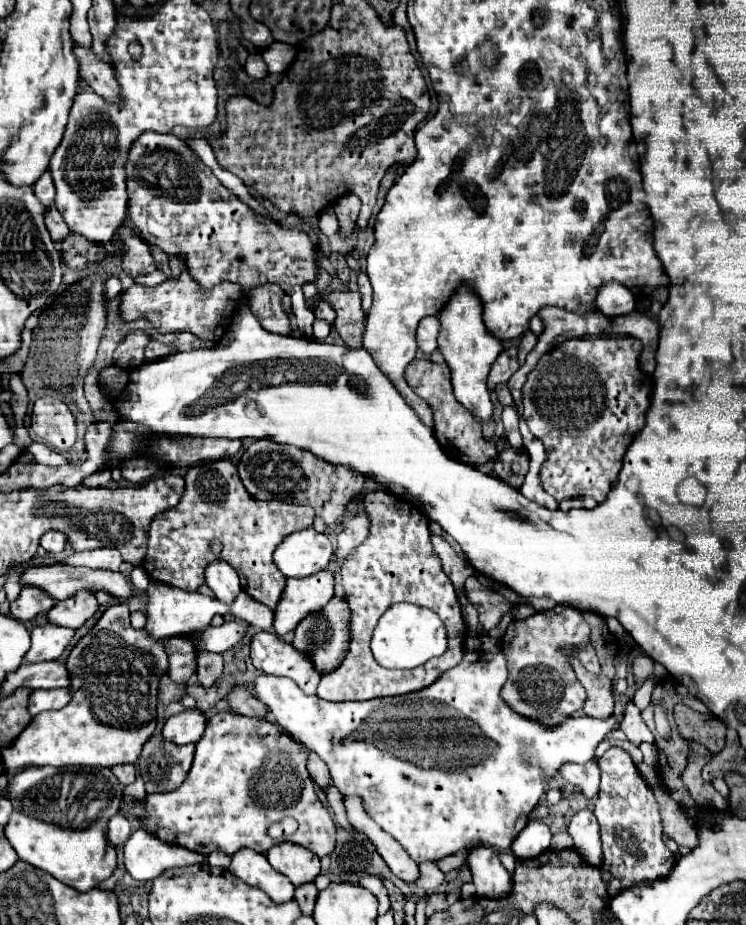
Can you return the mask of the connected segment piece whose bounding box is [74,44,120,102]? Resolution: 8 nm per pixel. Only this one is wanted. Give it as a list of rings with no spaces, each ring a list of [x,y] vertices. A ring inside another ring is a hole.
[[[74,44],[74,54],[78,60],[80,76],[94,88],[94,92],[104,96],[108,102],[120,102],[120,86],[112,66],[108,62],[100,62],[100,58],[92,54],[92,48],[84,50],[82,46]]]

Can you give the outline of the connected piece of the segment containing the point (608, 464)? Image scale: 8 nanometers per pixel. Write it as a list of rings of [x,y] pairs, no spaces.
[[[632,336],[616,338],[590,338],[590,340],[566,340],[560,348],[544,354],[528,376],[524,398],[524,420],[532,434],[546,446],[548,460],[542,466],[542,486],[558,502],[572,496],[592,496],[598,504],[606,500],[622,468],[624,454],[634,436],[644,428],[644,416],[650,408],[650,394],[654,382],[638,366],[642,354],[642,342]]]

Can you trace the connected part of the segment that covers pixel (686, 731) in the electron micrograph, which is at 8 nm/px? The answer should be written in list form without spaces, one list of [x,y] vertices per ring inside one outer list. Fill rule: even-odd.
[[[678,704],[674,718],[676,718],[676,726],[678,726],[680,734],[686,740],[704,744],[712,754],[716,754],[724,748],[726,726],[716,716],[700,714],[684,704]]]

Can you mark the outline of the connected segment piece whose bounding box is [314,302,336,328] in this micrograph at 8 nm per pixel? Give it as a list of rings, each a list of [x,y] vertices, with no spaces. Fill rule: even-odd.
[[[320,302],[320,306],[316,306],[314,314],[316,314],[316,318],[322,318],[322,320],[326,320],[326,322],[330,324],[330,328],[334,328],[334,320],[336,320],[336,312],[332,310],[332,306],[330,306],[328,302]]]

